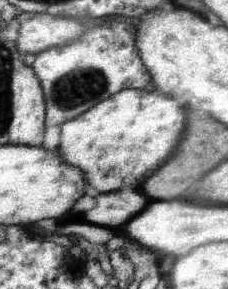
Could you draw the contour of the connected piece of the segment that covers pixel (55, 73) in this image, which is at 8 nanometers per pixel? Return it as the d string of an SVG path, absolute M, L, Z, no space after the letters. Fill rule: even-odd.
M125 22L90 23L78 39L36 53L34 71L41 81L47 104L46 126L61 126L91 110L97 102L126 89L145 89L151 84L150 71L143 64L137 32Z

